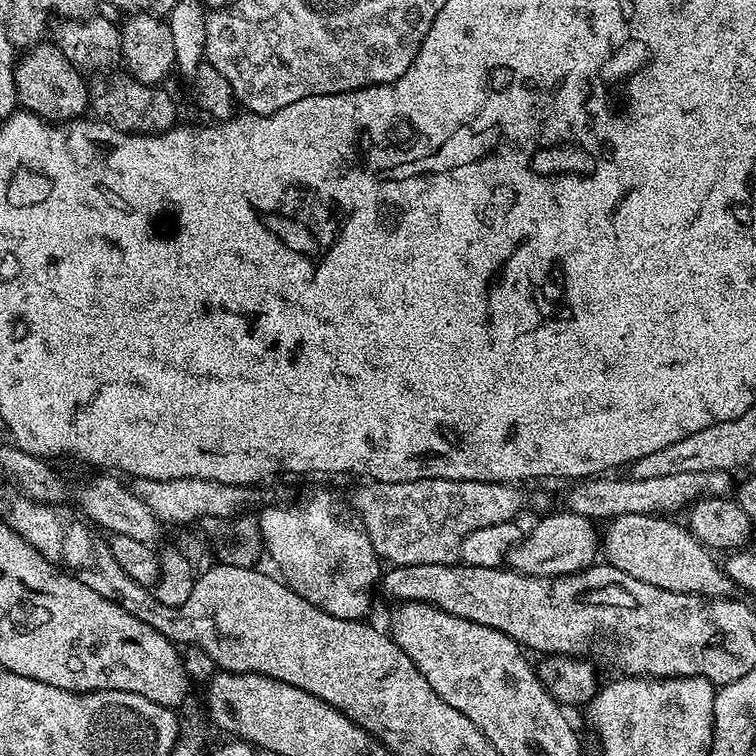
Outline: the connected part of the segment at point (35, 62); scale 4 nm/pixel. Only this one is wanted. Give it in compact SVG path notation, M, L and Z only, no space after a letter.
M41 42L31 45L16 62L14 82L19 107L53 122L67 122L83 117L90 108L90 84L83 79L87 80L80 69L72 65L70 58L62 54L59 44Z

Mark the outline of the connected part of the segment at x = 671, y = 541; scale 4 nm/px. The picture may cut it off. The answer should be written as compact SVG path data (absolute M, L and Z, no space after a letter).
M646 512L615 517L607 525L608 533L602 536L603 559L630 574L631 578L661 587L662 590L678 594L689 592L692 595L731 597L734 583L718 562L716 565L715 558L711 556L713 553L695 535L690 534L687 527L670 520L673 519Z

